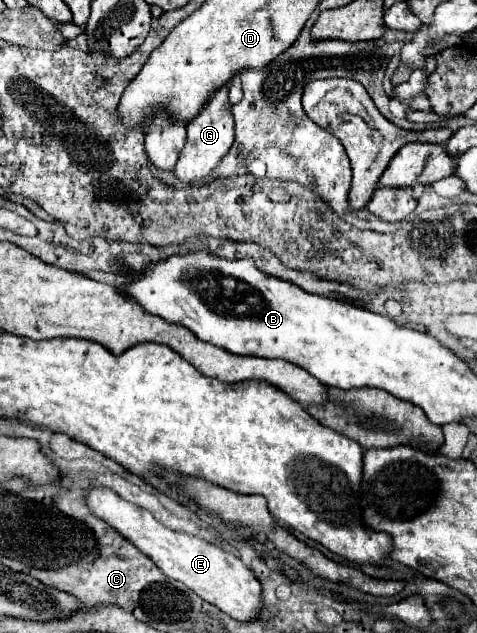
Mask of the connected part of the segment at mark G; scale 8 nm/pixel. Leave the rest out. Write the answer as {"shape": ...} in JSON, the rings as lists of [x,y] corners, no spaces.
{"shape":[[[224,86],[218,92],[214,92],[214,96],[208,100],[208,104],[202,108],[202,112],[192,122],[186,124],[186,130],[188,130],[186,146],[174,168],[174,174],[180,182],[184,182],[184,184],[206,182],[210,178],[212,170],[224,158],[224,154],[228,154],[228,150],[234,142],[234,120],[232,120],[230,110],[226,108],[226,102],[228,102],[228,88]]]}

